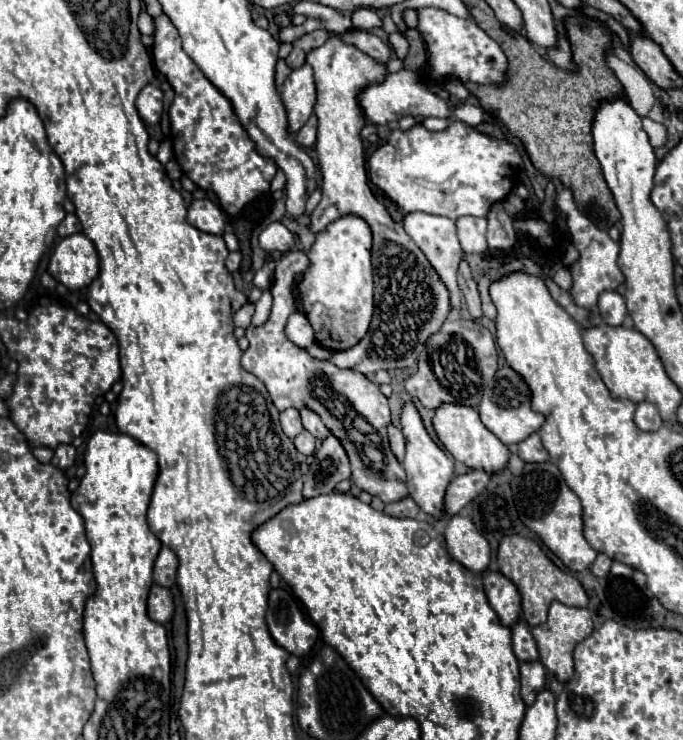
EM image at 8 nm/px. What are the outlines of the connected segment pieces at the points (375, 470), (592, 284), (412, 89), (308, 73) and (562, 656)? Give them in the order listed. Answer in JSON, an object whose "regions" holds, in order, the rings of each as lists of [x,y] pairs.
{"regions":[[[[289,251],[277,261],[275,281],[271,287],[271,317],[261,327],[249,327],[249,349],[241,357],[241,367],[253,373],[267,387],[279,411],[285,411],[287,407],[299,409],[305,403],[323,419],[325,427],[345,447],[353,469],[351,479],[359,489],[379,497],[383,503],[401,501],[409,493],[405,485],[405,469],[393,455],[387,439],[387,425],[391,423],[391,417],[385,395],[373,381],[361,377],[361,373],[353,373],[351,369],[337,369],[329,361],[311,357],[305,349],[293,345],[283,333],[289,313],[295,311],[295,279],[307,269],[307,265],[309,259],[303,251]]],[[[561,187],[561,191],[557,191],[557,207],[561,211],[565,211],[567,215],[567,229],[571,235],[571,241],[575,245],[575,249],[579,251],[579,259],[575,263],[571,263],[569,273],[573,279],[573,287],[571,287],[571,297],[579,307],[585,309],[595,309],[597,307],[597,297],[603,291],[615,291],[621,283],[623,283],[623,273],[617,267],[617,253],[619,253],[619,245],[607,235],[607,231],[595,227],[575,205],[573,201],[573,193],[569,187]]],[[[401,69],[395,73],[387,73],[387,77],[381,83],[369,83],[361,93],[357,95],[359,107],[365,113],[365,119],[375,125],[389,125],[393,121],[399,121],[403,115],[423,115],[423,117],[441,117],[441,119],[459,119],[471,127],[477,127],[483,121],[483,111],[477,105],[471,105],[467,101],[453,103],[451,99],[441,99],[435,93],[429,93],[425,85],[421,83],[421,77],[415,71]]],[[[305,63],[303,67],[295,69],[281,87],[281,101],[287,111],[289,133],[297,133],[305,121],[311,117],[315,107],[315,81],[313,69]]],[[[553,601],[549,607],[549,617],[545,623],[537,625],[531,629],[537,649],[539,649],[539,659],[541,663],[559,679],[559,681],[569,681],[573,677],[573,649],[579,641],[589,637],[593,633],[593,621],[587,609],[583,607],[569,607],[559,601]]]]}

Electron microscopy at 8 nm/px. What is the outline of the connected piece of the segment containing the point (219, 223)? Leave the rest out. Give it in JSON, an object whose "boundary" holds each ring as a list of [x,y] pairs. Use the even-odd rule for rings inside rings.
{"boundary":[[[197,199],[189,205],[189,213],[187,213],[187,221],[211,235],[223,235],[223,227],[225,227],[225,215],[223,211],[211,203],[209,199]]]}

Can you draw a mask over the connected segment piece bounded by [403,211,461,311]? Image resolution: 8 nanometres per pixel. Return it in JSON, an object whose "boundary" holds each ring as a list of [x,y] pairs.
{"boundary":[[[407,213],[403,217],[403,227],[407,231],[407,235],[415,241],[415,245],[425,253],[425,257],[429,259],[429,263],[437,269],[441,281],[445,281],[447,289],[451,291],[451,305],[453,311],[459,311],[461,305],[461,291],[457,287],[457,267],[459,267],[459,259],[461,259],[461,245],[457,241],[457,233],[455,233],[455,221],[449,217],[441,217],[441,215],[427,215],[427,213]]]}

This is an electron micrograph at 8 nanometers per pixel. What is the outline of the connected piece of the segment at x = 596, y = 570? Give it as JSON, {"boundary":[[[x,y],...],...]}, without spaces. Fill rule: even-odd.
{"boundary":[[[599,553],[597,559],[595,559],[593,565],[591,565],[591,571],[593,571],[593,575],[597,575],[597,577],[605,577],[605,575],[609,575],[609,567],[611,567],[611,559],[609,559],[607,555]]]}

